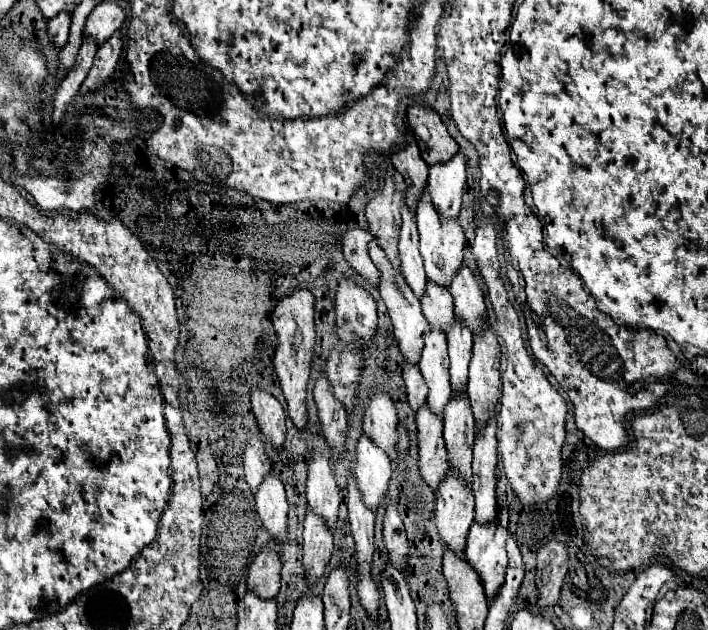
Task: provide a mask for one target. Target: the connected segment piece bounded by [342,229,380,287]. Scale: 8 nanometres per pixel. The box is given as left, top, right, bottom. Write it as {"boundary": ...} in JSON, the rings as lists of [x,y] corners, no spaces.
{"boundary":[[[350,229],[344,237],[342,249],[344,249],[344,257],[346,261],[356,269],[358,275],[362,275],[370,285],[378,287],[380,281],[380,271],[376,269],[376,265],[372,263],[370,255],[368,255],[368,243],[372,241],[372,235],[364,229]]]}

